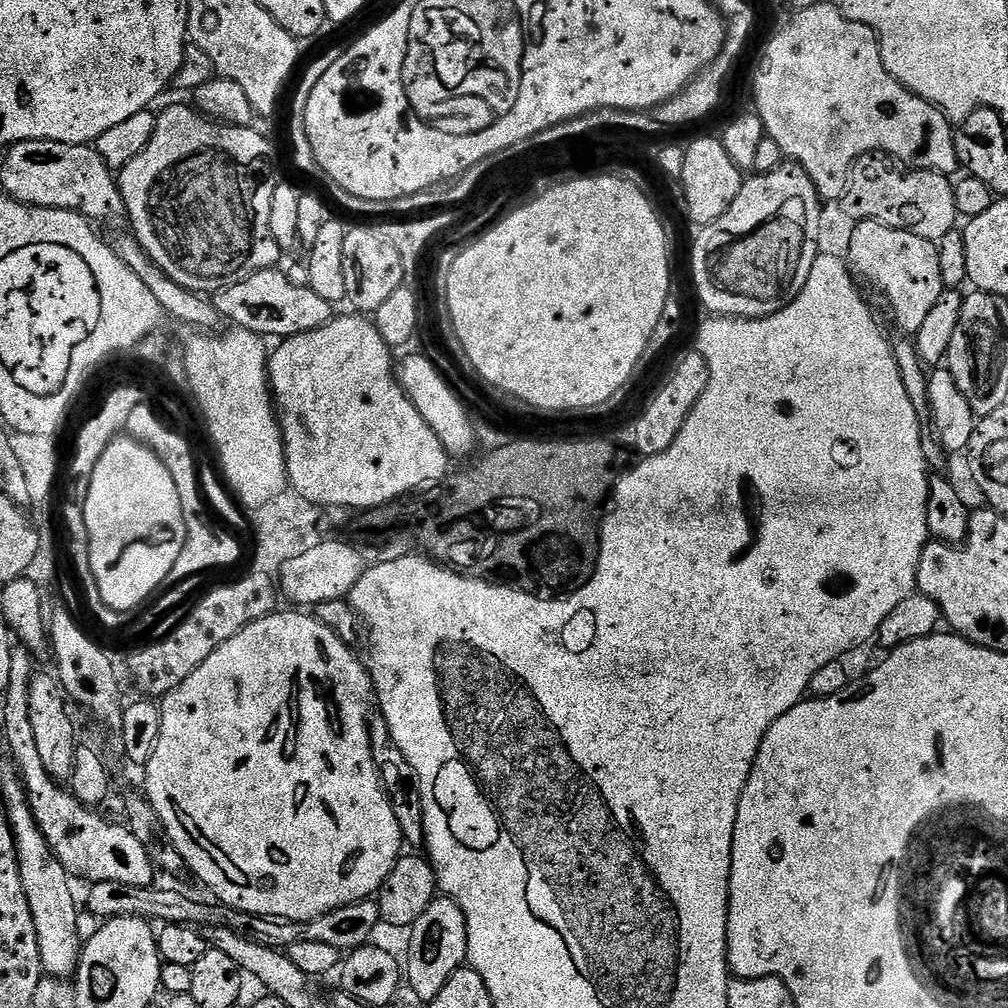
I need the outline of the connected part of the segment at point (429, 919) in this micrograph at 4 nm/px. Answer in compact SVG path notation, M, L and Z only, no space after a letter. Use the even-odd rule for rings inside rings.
M437 898L418 918L410 929L408 940L408 964L406 960L406 984L421 1002L438 998L442 986L450 982L450 974L465 967L468 959L468 935L466 918L451 898Z

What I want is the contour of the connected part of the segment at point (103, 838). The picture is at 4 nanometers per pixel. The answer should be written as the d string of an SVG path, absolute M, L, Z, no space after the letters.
M16 646L12 649L12 661L10 662L10 682L8 688L2 694L4 700L4 740L8 743L12 759L15 761L20 774L24 778L24 789L28 792L30 810L50 846L50 850L62 862L62 866L67 870L69 877L77 881L88 880L92 884L98 882L126 882L126 886L149 886L152 880L158 876L157 869L152 863L150 854L138 838L134 838L132 829L123 823L115 824L112 820L107 820L104 816L99 816L95 807L88 807L82 803L75 794L67 787L61 786L55 778L42 766L42 758L38 755L38 745L34 738L34 725L30 722L30 682L34 665L33 657L27 648Z

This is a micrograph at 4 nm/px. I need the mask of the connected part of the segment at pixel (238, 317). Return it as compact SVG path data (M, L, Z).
M279 267L267 268L261 272L250 274L242 282L234 282L234 286L226 286L221 292L215 293L211 297L212 304L218 310L218 314L225 321L233 320L231 323L238 328L245 328L251 332L256 332L265 338L287 338L297 334L306 334L315 328L321 328L327 324L334 316L334 305L326 302L326 298L314 294L314 290L308 287L307 283L300 282L296 285L286 273L280 272Z

